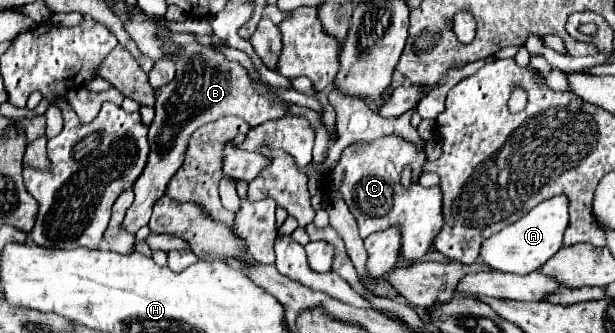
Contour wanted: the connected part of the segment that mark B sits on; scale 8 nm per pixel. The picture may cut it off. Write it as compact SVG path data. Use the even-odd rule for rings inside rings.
M174 34L174 42L178 42L178 46L186 46L186 64L182 64L182 80L174 80L162 90L156 90L156 118L148 130L148 162L134 184L136 198L126 210L122 222L122 230L130 234L136 234L142 226L148 224L152 206L160 196L164 196L166 182L182 164L186 142L196 128L224 116L240 116L248 126L258 126L286 114L284 106L256 94L256 90L250 86L246 68L242 68L238 62L230 62L220 52L198 44L190 34Z

